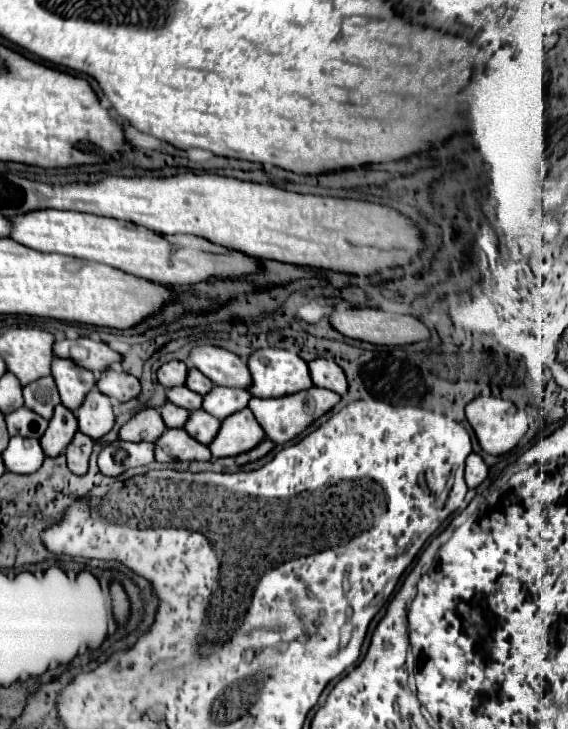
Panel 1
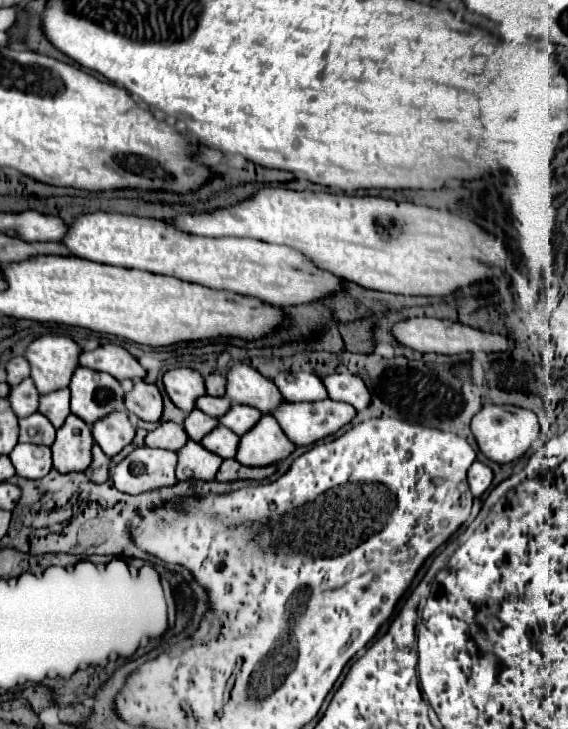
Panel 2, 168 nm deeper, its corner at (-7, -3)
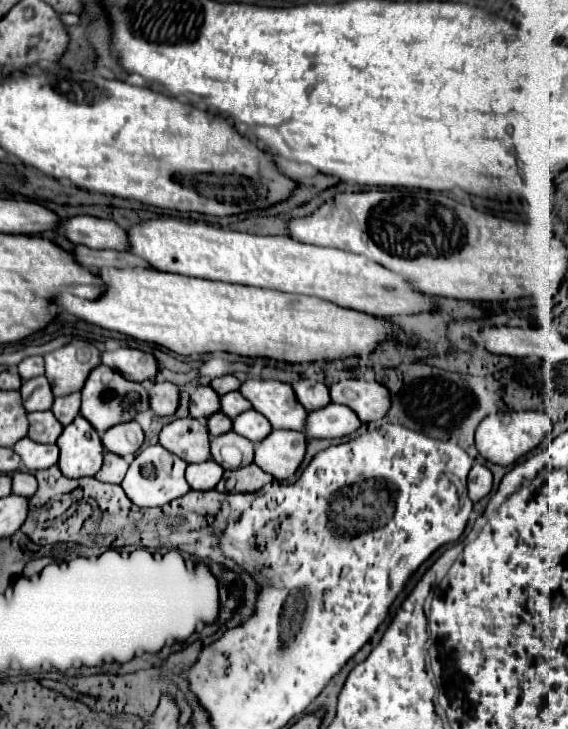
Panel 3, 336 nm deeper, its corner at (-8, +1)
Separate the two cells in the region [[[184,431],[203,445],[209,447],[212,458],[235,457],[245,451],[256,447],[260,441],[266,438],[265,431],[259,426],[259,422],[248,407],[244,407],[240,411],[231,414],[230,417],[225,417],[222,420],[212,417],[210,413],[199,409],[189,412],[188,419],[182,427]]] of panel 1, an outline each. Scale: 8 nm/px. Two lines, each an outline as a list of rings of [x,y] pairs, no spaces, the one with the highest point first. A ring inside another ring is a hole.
[[[248,407],[221,420],[219,432],[211,441],[209,452],[212,458],[235,457],[256,447],[266,438],[265,431]]]
[[[199,409],[189,412],[188,419],[182,428],[193,439],[208,446],[219,432],[220,424],[221,420],[212,417],[204,409]]]

